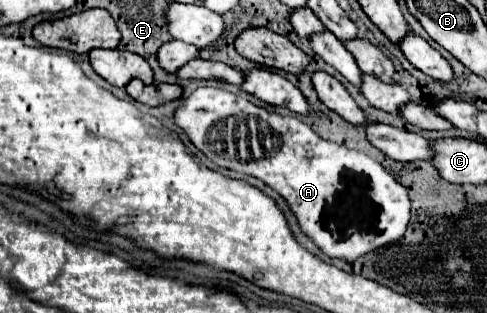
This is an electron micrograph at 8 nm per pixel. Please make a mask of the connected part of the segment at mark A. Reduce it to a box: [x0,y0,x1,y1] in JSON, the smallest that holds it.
[175,87,409,261]

